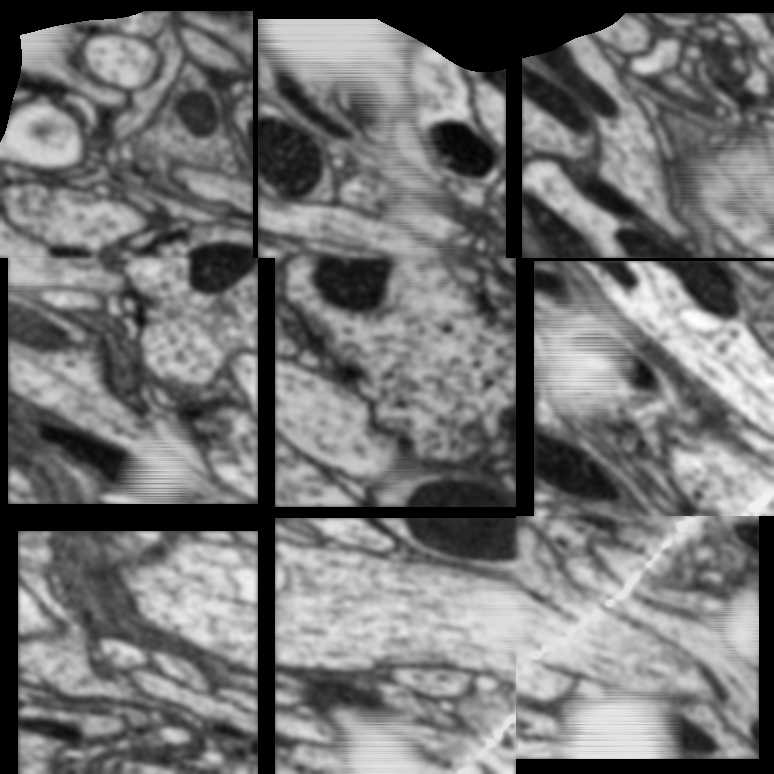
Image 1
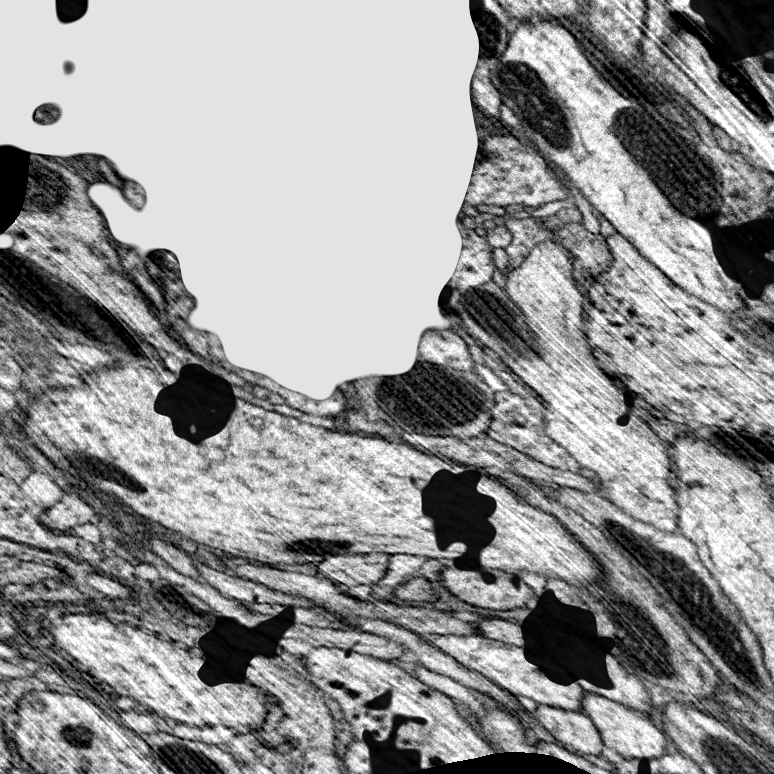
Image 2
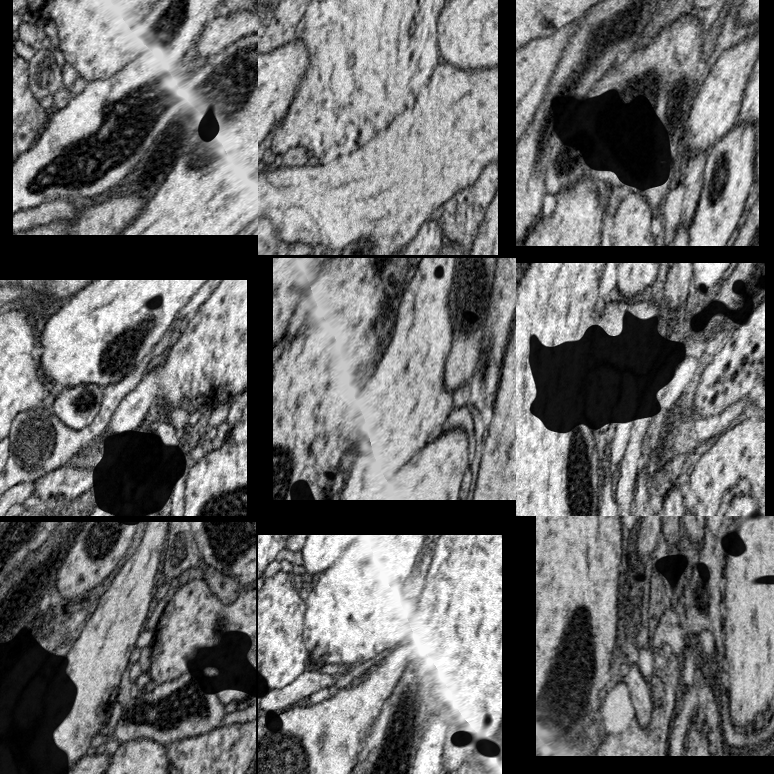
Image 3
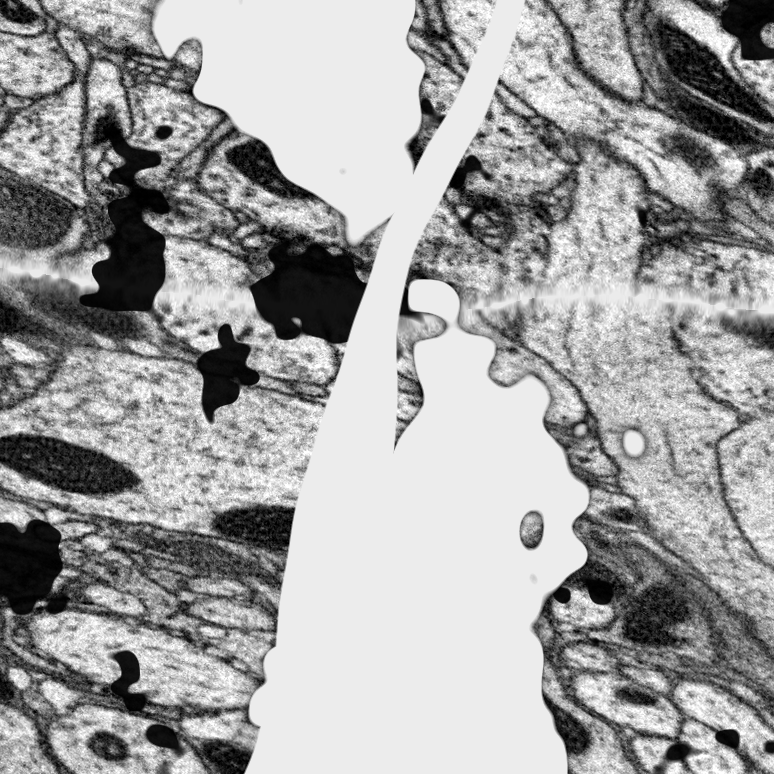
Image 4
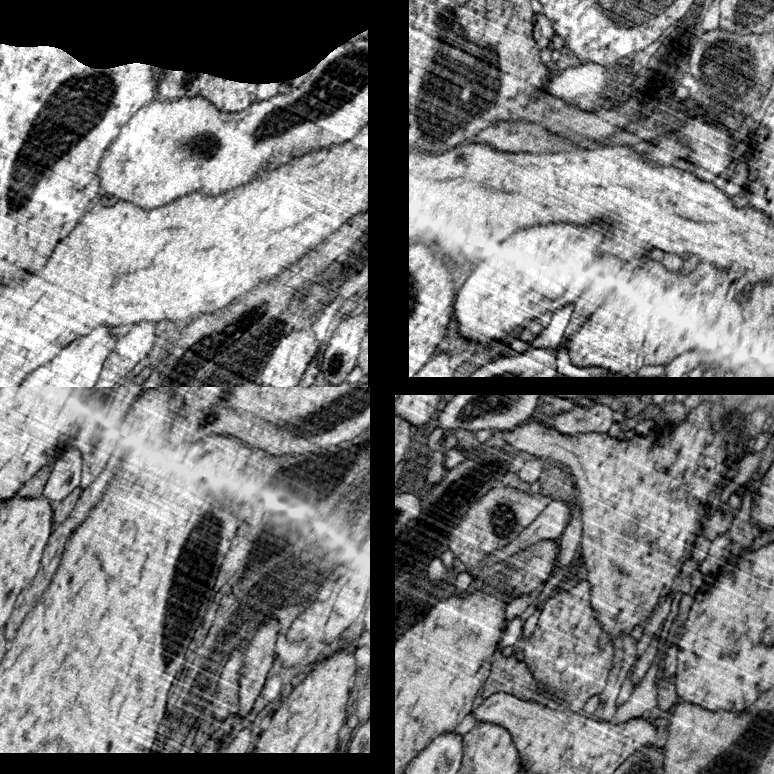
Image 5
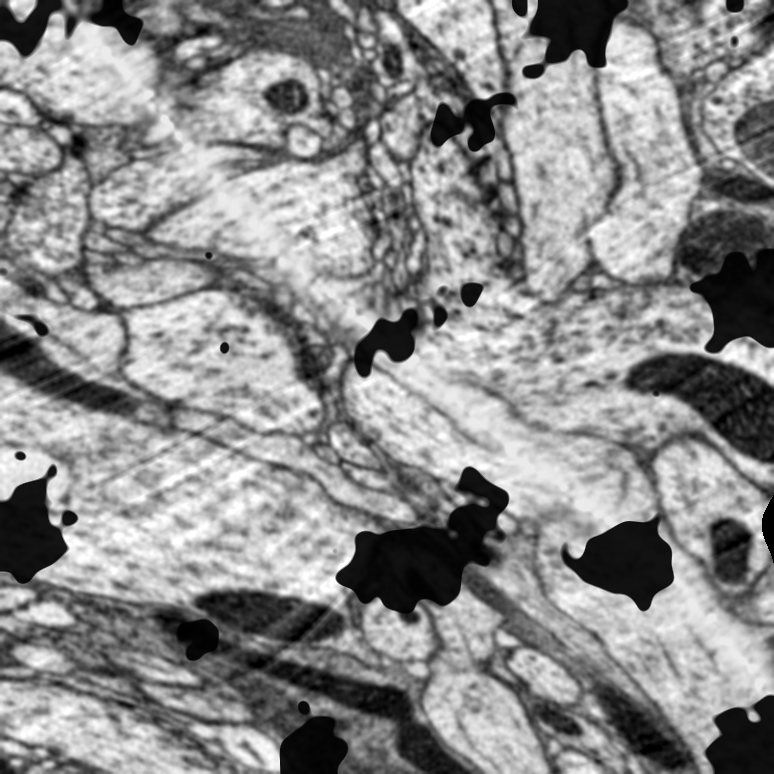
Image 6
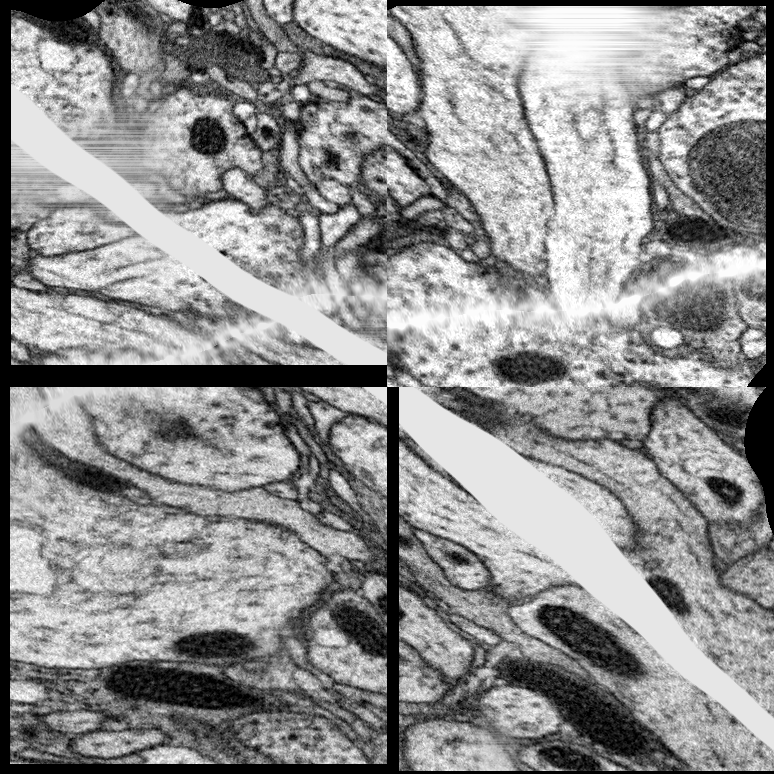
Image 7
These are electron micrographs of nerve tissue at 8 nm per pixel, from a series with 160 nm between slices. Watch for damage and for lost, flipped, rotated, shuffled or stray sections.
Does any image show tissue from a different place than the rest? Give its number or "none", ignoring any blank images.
none

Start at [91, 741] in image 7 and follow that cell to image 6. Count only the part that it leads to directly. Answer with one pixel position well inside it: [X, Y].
[201, 704]

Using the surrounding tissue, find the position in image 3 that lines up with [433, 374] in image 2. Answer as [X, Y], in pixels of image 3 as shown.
[451, 290]

